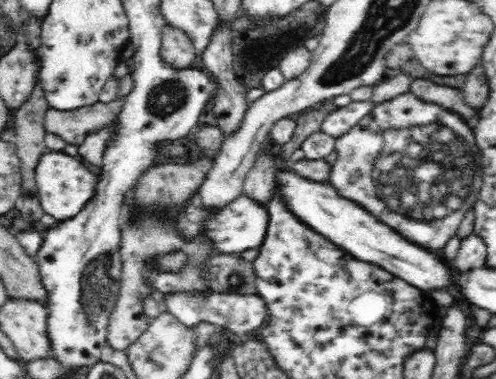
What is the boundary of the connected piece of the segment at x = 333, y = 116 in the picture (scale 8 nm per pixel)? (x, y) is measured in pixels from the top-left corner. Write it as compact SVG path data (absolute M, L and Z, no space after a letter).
M369 99L363 102L351 101L346 106L336 107L322 122L321 131L340 137L349 132L364 116L371 113L378 104Z

